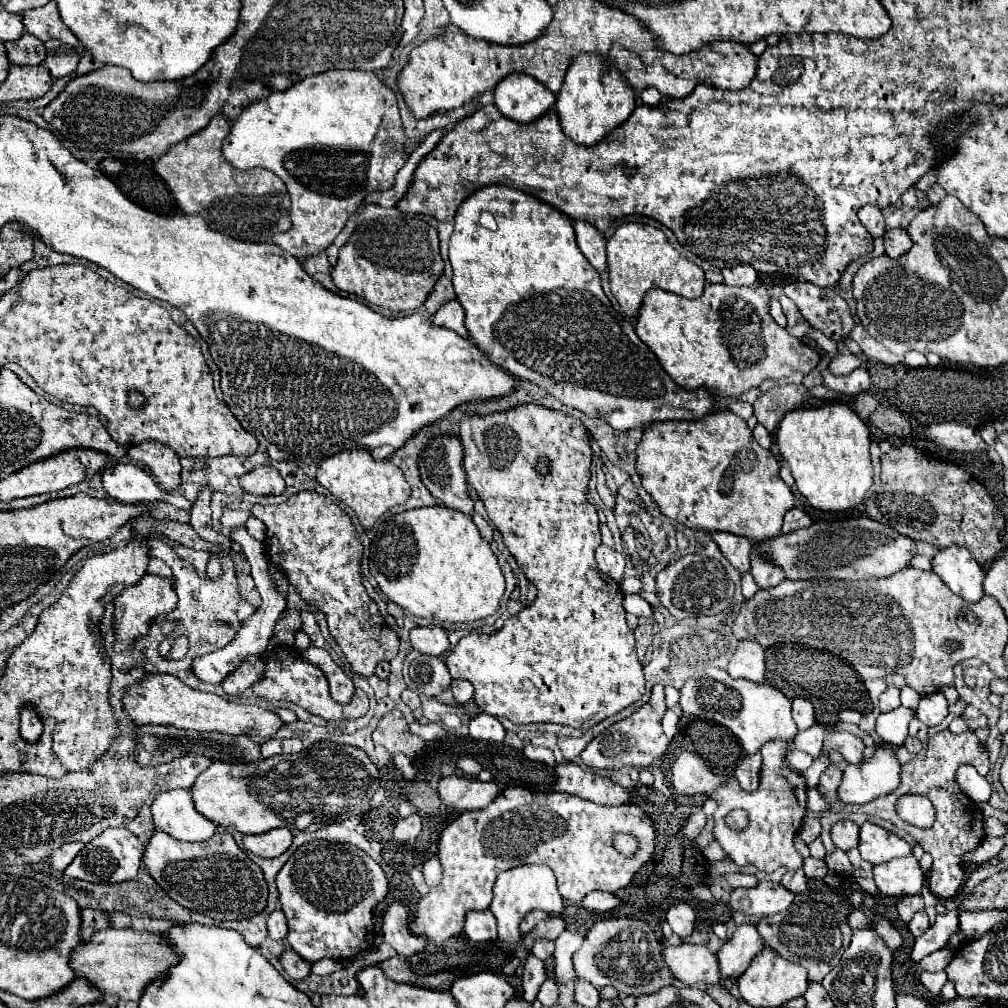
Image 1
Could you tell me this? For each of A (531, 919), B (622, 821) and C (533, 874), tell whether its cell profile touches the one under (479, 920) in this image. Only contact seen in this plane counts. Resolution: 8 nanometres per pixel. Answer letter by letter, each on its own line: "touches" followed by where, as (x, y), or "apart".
A: apart
B: touches (469, 911)
C: touches (495, 919)

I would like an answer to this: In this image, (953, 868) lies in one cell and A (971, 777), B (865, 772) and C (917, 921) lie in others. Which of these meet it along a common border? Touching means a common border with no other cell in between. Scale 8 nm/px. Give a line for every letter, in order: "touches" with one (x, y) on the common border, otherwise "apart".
A: touches (957, 781)
B: touches (870, 800)
C: apart

